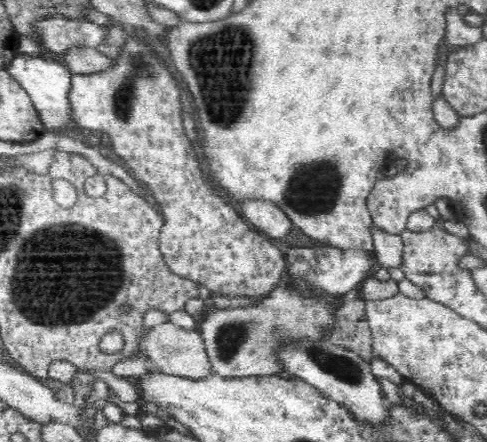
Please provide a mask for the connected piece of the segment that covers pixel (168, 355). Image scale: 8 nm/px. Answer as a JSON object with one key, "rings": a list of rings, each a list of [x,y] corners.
{"rings":[[[170,321],[146,328],[140,331],[137,345],[149,357],[157,371],[195,380],[214,373],[205,349],[203,336],[200,335],[197,328],[189,330],[172,324]]]}

